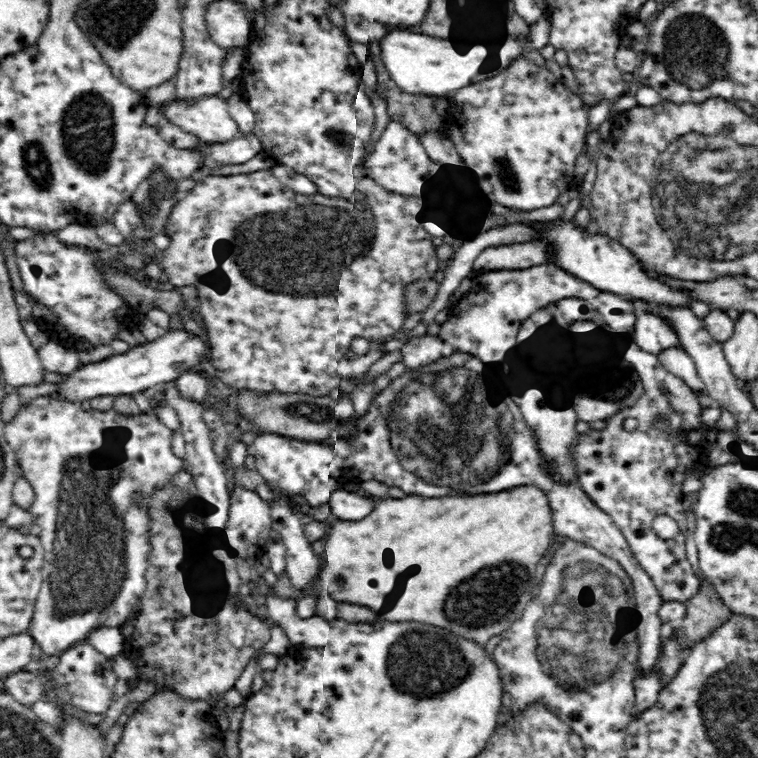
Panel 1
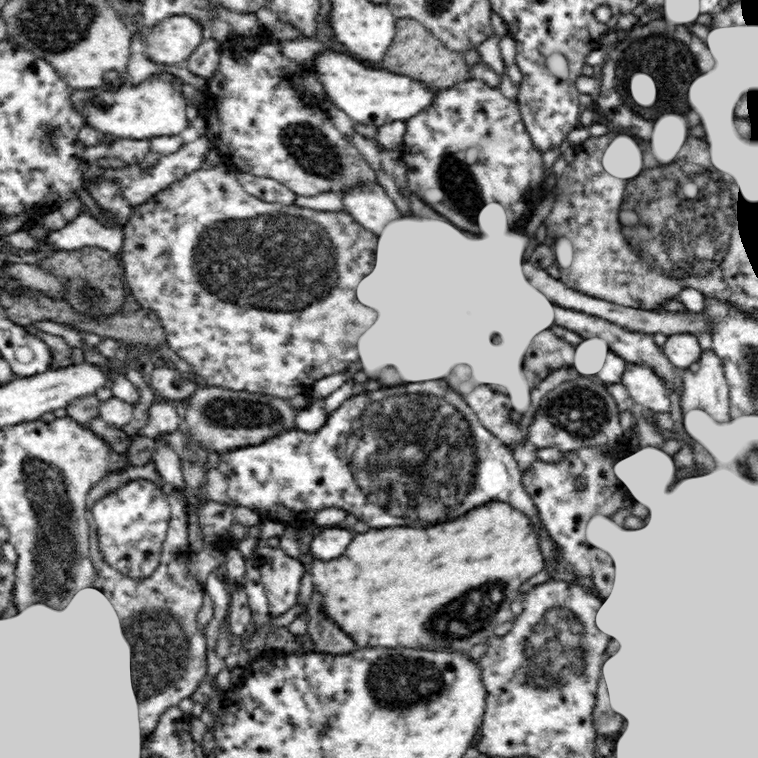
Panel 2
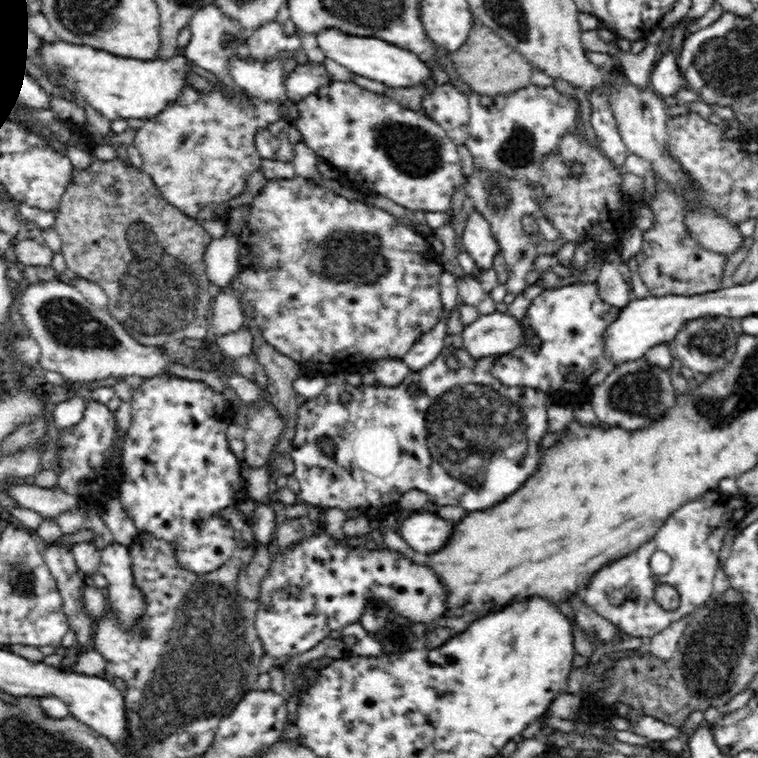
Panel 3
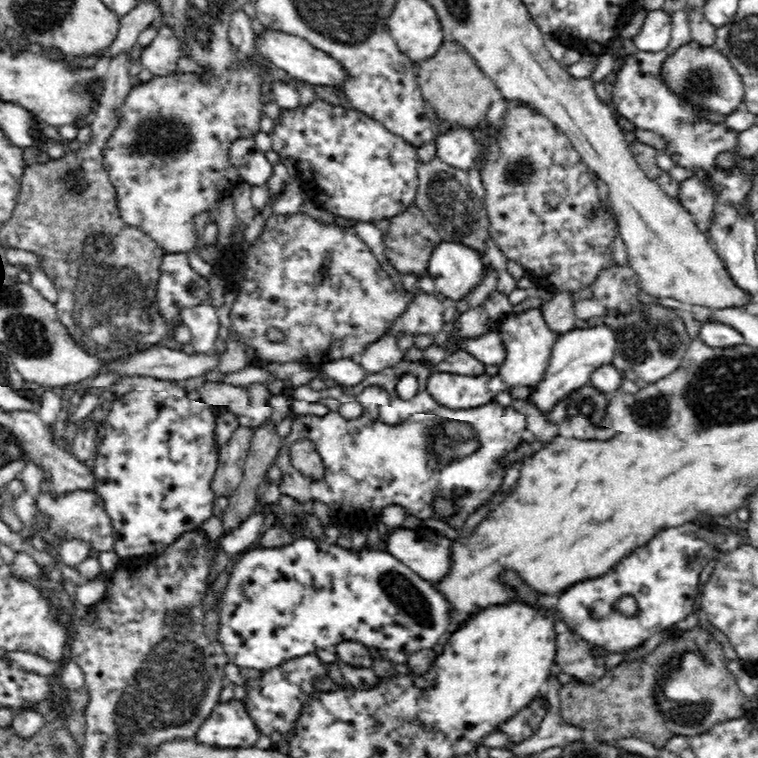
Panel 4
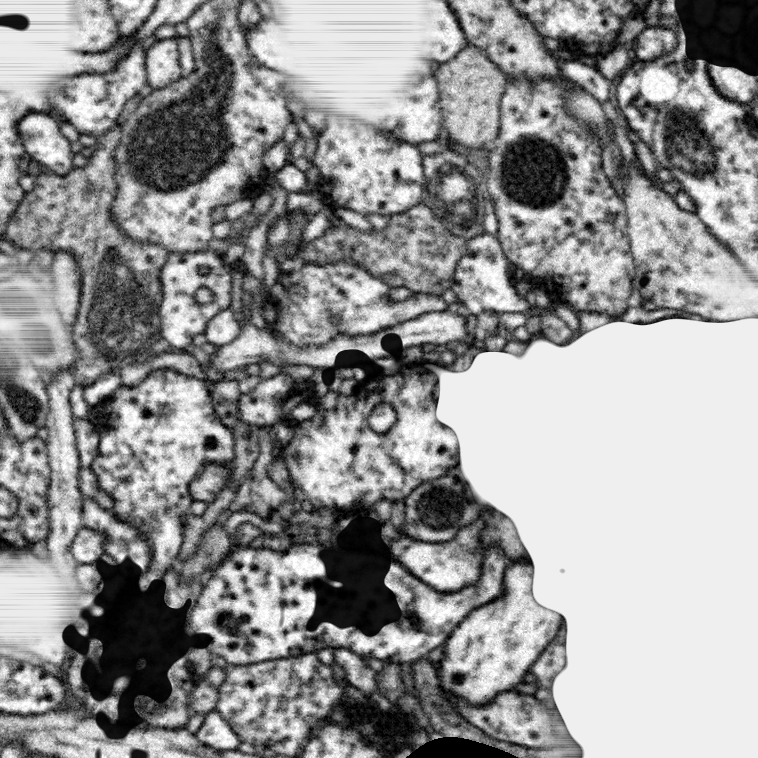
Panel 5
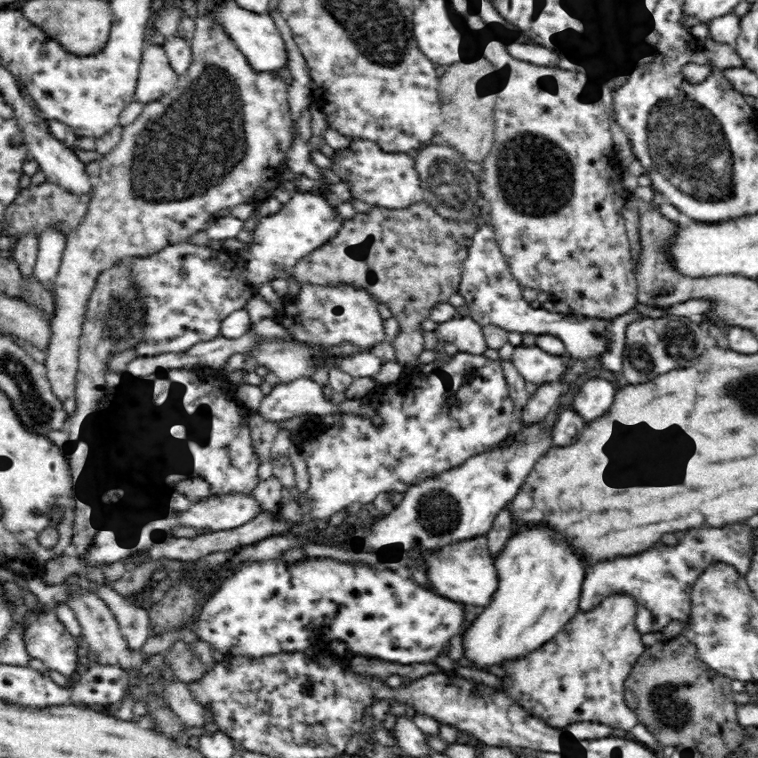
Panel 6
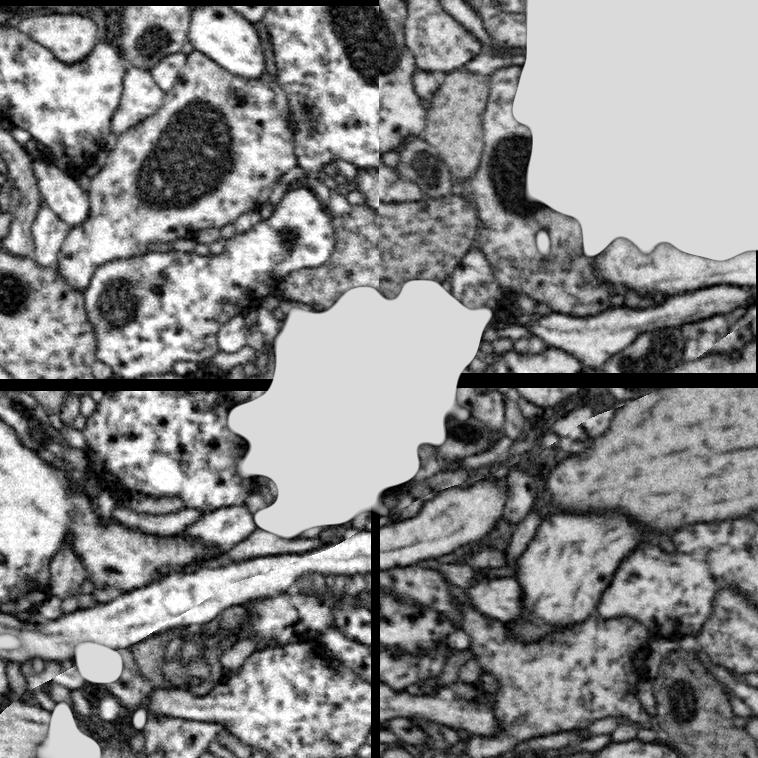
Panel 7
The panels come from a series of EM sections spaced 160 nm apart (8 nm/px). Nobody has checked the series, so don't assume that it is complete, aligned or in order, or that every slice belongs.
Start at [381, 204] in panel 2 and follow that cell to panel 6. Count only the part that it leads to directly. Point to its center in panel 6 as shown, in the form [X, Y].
[487, 286]

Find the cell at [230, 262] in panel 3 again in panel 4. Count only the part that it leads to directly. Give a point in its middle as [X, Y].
[203, 322]

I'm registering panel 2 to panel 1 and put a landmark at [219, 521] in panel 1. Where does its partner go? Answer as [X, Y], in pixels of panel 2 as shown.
[186, 524]

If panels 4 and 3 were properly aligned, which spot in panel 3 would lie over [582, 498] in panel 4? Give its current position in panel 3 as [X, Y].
[606, 484]

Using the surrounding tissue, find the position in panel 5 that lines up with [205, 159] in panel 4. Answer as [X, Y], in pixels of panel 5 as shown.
[216, 160]

